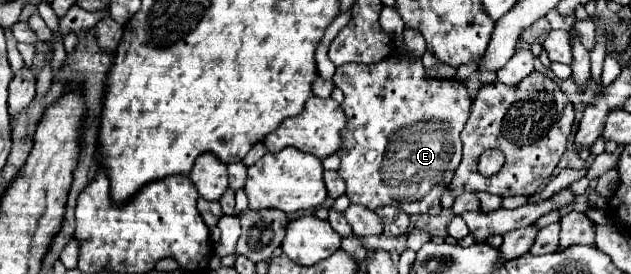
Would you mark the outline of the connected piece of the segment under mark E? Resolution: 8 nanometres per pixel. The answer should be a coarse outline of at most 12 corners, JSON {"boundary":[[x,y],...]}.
{"boundary":[[397,40],[339,66],[351,204],[441,212],[471,108]]}

